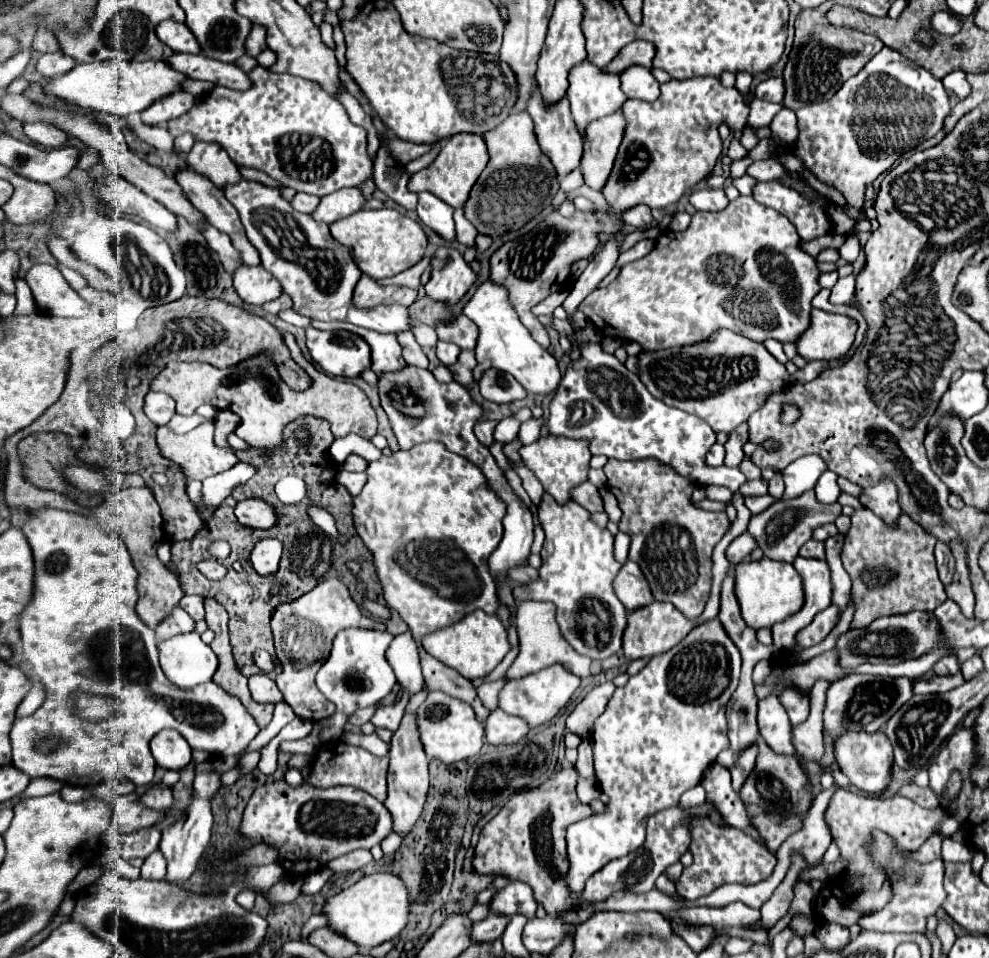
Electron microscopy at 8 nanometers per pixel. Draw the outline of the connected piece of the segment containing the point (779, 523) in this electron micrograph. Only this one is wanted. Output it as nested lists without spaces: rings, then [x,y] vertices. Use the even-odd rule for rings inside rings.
[[[807,490],[807,492],[803,492],[797,498],[777,500],[767,510],[763,510],[761,514],[751,516],[749,532],[755,536],[755,540],[759,540],[759,546],[765,552],[767,558],[783,560],[783,562],[793,562],[795,554],[799,554],[799,548],[807,540],[811,540],[813,530],[817,526],[827,524],[827,522],[835,522],[835,518],[839,514],[841,514],[841,506],[839,504],[821,504],[815,498],[815,492]]]

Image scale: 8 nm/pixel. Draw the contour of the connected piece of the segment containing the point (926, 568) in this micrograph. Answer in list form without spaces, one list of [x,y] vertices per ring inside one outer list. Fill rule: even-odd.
[[[867,508],[853,512],[851,528],[845,534],[845,546],[841,552],[843,566],[853,582],[853,598],[857,606],[851,628],[865,628],[879,616],[907,614],[911,610],[933,612],[939,604],[943,604],[943,600],[947,600],[947,594],[935,568],[935,544],[937,540],[931,538],[931,534],[923,532],[923,528],[919,528],[907,514],[901,514],[895,526],[887,526]],[[879,566],[887,566],[893,576],[889,582],[869,586],[869,582],[863,580],[863,574],[873,572]]]

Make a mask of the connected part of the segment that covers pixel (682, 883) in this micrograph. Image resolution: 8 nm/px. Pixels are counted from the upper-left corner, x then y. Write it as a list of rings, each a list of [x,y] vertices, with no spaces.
[[[709,814],[685,820],[685,824],[689,826],[689,832],[691,832],[689,850],[693,854],[693,864],[683,870],[677,882],[677,892],[683,898],[697,900],[701,896],[711,894],[721,884],[727,884],[727,882],[757,884],[773,874],[777,858],[765,846],[761,846],[757,840],[743,834],[741,830],[727,824],[725,826],[715,824]]]

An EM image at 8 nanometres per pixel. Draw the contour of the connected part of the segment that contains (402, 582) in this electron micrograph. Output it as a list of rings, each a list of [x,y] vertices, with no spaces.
[[[425,442],[407,452],[399,450],[371,462],[367,476],[369,480],[361,494],[353,498],[355,528],[373,554],[387,606],[401,614],[415,640],[459,622],[473,610],[495,614],[499,610],[499,598],[487,558],[503,538],[501,520],[505,516],[505,504],[491,492],[491,488],[487,488],[483,472],[479,472],[467,458],[443,448],[443,444]]]

